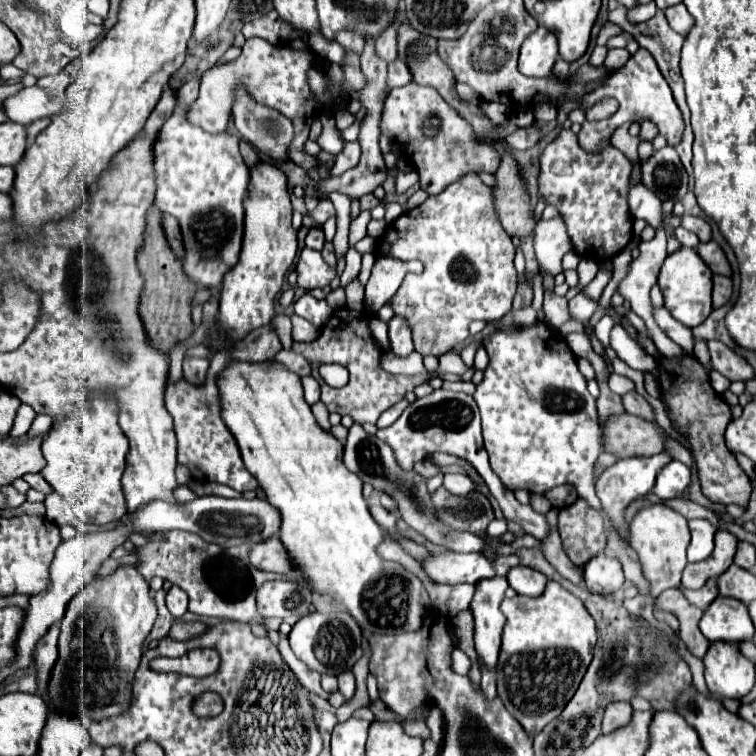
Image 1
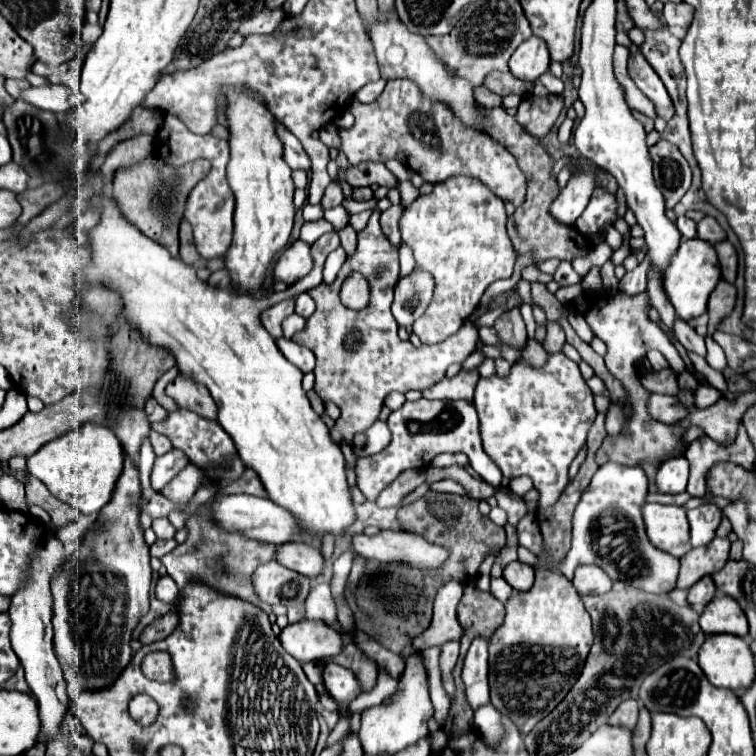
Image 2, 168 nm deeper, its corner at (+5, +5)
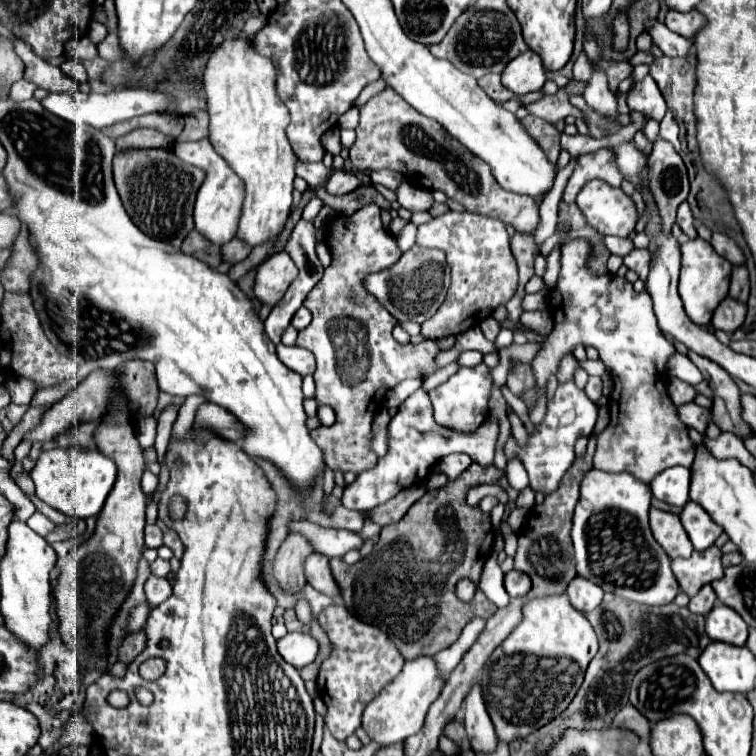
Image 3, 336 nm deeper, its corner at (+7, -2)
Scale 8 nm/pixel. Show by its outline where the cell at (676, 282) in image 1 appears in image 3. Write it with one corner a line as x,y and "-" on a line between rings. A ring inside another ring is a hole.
703,238
687,240
681,244
681,278
679,278
679,296
683,300
687,316
699,324
707,326
711,320
711,314
715,306
727,296
729,290
729,278
731,278
731,262
727,262
723,256
715,254
715,250
705,242

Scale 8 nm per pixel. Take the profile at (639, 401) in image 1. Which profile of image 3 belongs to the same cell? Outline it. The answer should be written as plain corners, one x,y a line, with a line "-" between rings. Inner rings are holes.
687,402
687,404
677,406
677,414
679,414
679,420
685,426
695,428
699,434
705,434
707,420
709,420
709,410
707,408
701,408
701,406
693,404
693,402

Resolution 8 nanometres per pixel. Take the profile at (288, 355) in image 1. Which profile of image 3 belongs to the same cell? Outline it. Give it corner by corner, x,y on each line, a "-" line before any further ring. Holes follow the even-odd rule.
279,344
277,346
277,356
287,368
291,368
293,372
297,372
301,376
307,376
307,374
315,372
315,356
305,348

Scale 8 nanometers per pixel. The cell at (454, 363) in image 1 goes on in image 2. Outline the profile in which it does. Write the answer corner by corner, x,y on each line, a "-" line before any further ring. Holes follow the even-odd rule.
379,209
371,213
367,227
357,235
355,253
347,255
345,261
349,271
359,271
369,281
371,285
369,307
353,311
339,301
341,281
345,279
345,265
343,265
333,283
323,281
307,291
315,301
317,309
307,319
305,329
293,335
293,341
303,343
317,357
315,393
325,401
331,399
341,409
341,417
329,431
331,439
337,445
341,445
341,441
347,441
351,445
357,433
369,429
381,413
383,399
391,391
407,393
409,389
427,389
435,385
445,377
447,367
451,363
463,363
475,351
477,343
477,329
471,325
471,321
465,321
455,335
435,345
415,347
411,341
401,341
397,337
397,321
391,315
391,301
393,301
393,287
399,279
399,255
397,247
383,235
379,215
381,215

